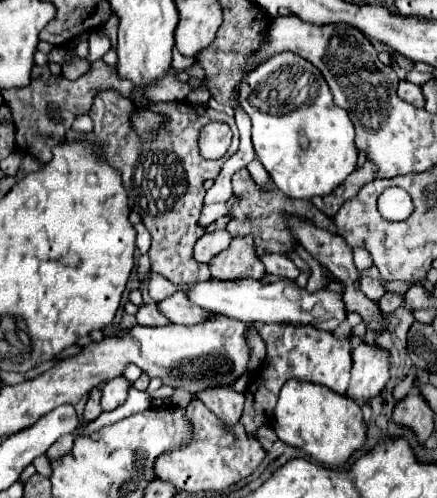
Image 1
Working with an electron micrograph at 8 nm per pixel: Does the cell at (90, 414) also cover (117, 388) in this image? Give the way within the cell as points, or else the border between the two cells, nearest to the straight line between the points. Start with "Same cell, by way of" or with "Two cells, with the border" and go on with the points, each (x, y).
Two cells, with the border (102, 387), (101, 408), (104, 410), (104, 412)

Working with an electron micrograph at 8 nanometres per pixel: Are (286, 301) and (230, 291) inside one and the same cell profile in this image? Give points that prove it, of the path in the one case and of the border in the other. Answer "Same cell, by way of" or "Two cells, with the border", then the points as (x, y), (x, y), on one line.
Same cell, by way of (274, 304)

